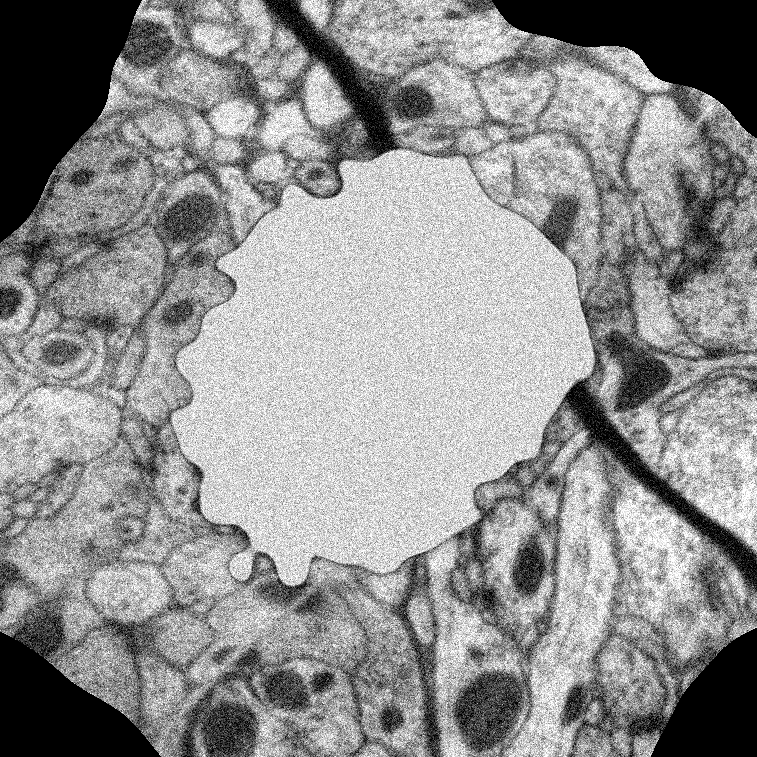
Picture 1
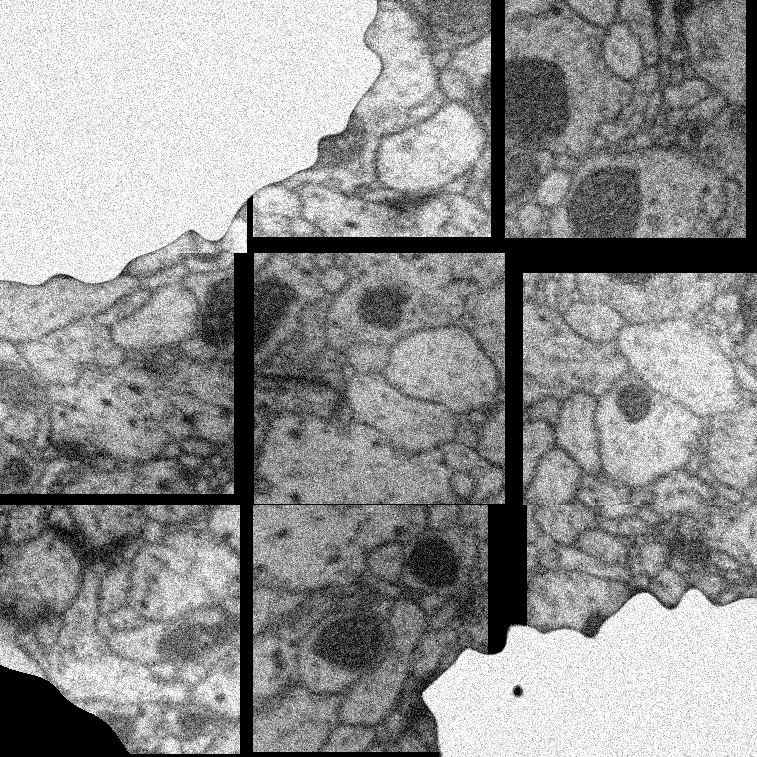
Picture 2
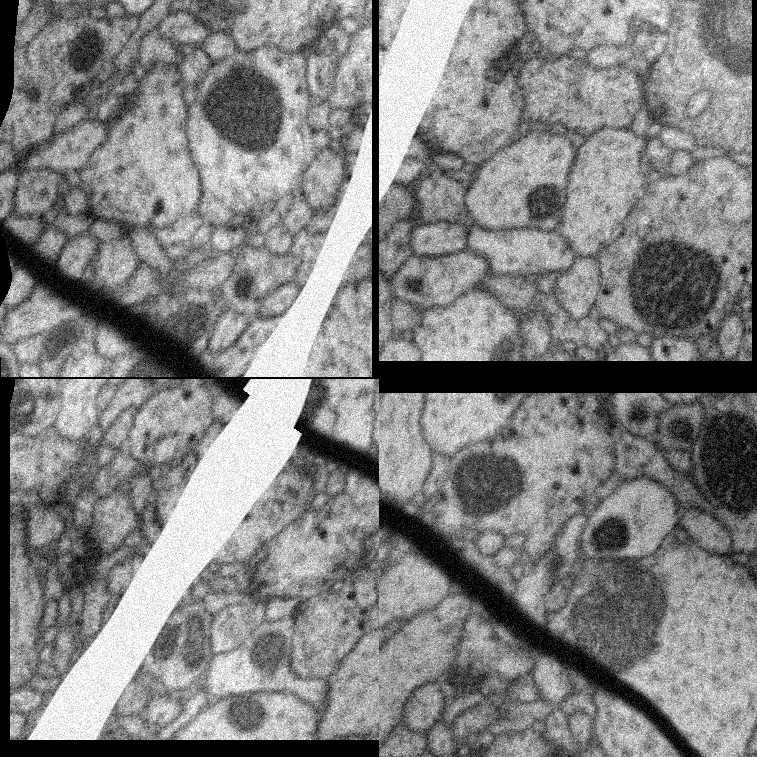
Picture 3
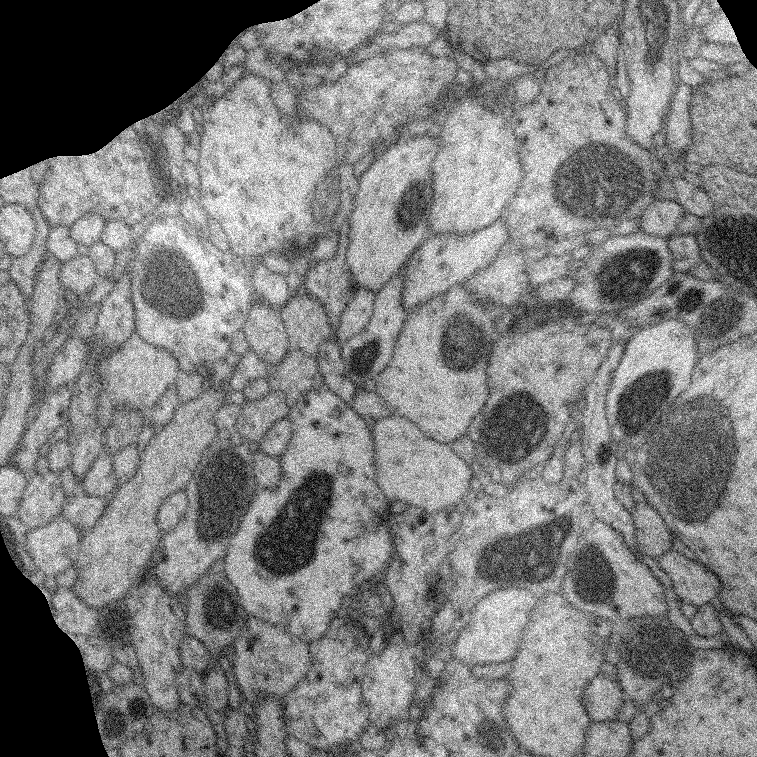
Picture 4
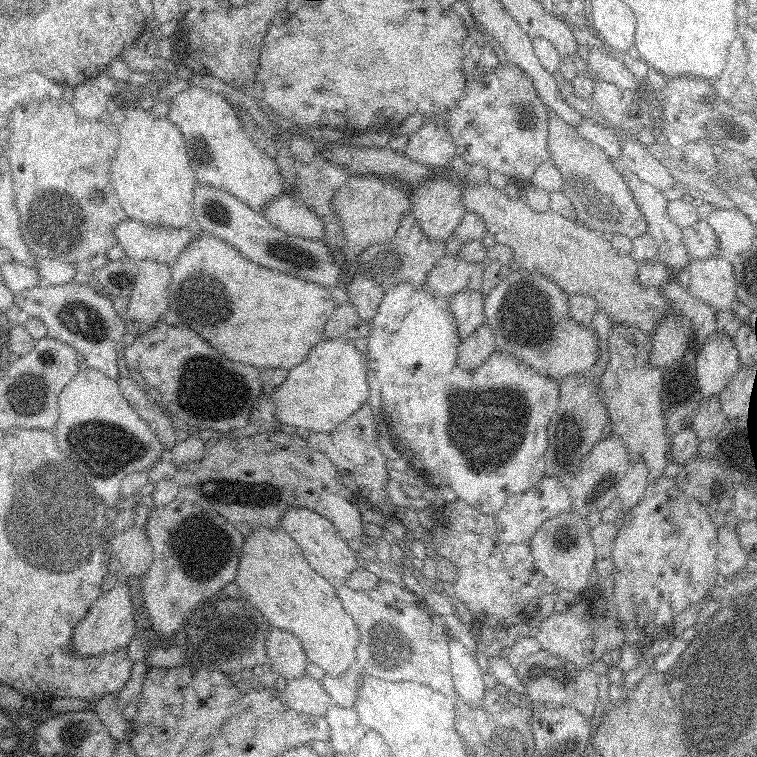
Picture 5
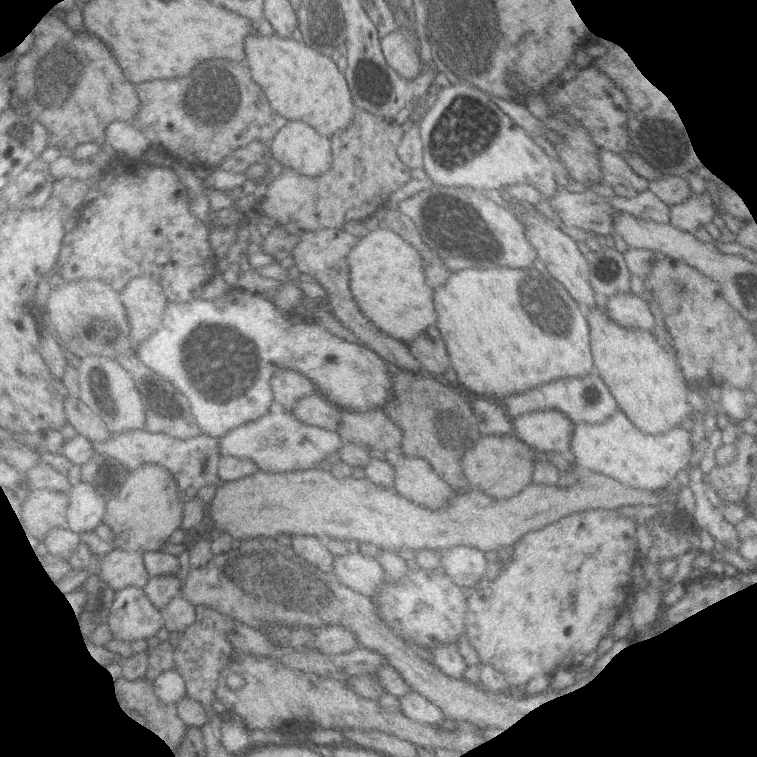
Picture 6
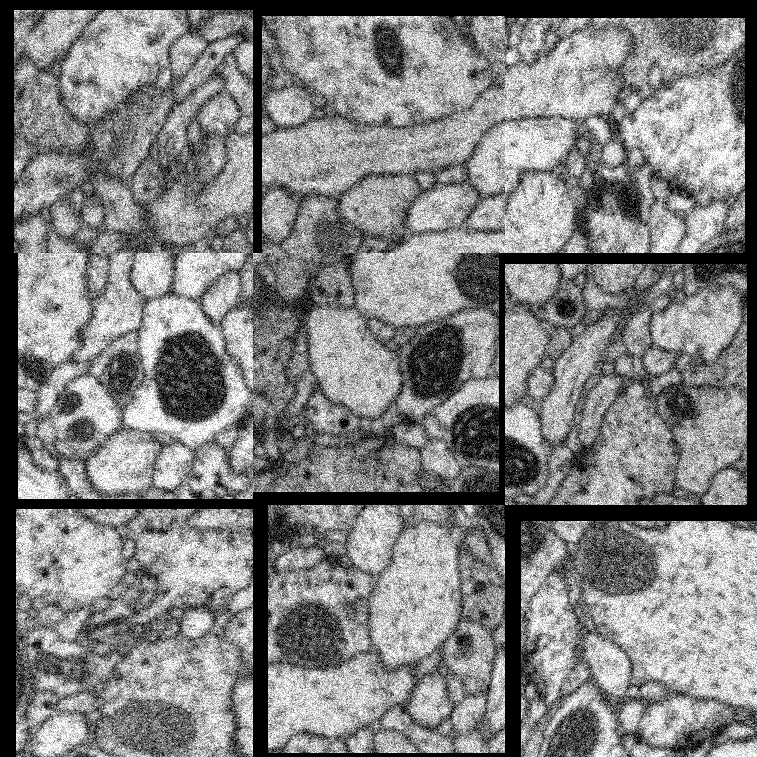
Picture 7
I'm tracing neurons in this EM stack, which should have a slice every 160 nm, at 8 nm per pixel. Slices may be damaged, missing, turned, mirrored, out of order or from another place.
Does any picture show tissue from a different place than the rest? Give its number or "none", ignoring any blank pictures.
1

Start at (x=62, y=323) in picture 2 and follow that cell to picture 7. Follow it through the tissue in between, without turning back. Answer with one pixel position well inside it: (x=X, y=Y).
(x=417, y=602)

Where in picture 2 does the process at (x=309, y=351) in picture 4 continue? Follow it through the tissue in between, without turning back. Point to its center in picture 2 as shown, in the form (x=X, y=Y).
(x=560, y=520)

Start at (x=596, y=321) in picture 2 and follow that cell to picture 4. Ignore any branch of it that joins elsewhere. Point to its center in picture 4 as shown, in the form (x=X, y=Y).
(x=499, y=279)

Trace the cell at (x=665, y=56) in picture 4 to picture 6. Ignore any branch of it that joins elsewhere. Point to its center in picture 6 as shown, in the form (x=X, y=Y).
(x=751, y=290)

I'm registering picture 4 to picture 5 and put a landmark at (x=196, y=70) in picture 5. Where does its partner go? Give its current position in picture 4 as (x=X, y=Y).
(x=418, y=108)

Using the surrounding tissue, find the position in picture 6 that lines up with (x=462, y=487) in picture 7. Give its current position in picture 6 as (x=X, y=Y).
(x=411, y=114)

